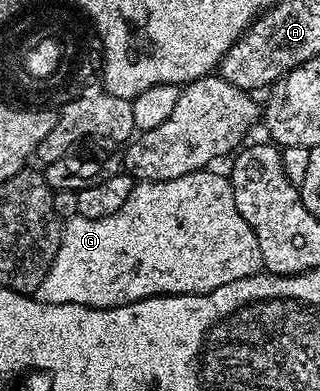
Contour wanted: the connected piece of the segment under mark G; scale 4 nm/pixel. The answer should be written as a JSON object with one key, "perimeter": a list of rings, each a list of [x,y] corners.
{"perimeter":[[[201,170],[191,172],[182,178],[173,180],[142,180],[133,183],[130,190],[130,198],[122,205],[122,210],[110,214],[110,218],[82,218],[74,216],[63,221],[60,230],[60,245],[58,254],[54,254],[54,262],[42,278],[42,282],[36,287],[34,296],[41,304],[81,304],[91,308],[117,308],[123,304],[129,304],[135,300],[145,300],[151,296],[197,296],[206,294],[210,290],[218,290],[218,286],[226,286],[226,282],[238,282],[238,278],[250,278],[257,276],[264,268],[262,262],[262,250],[258,250],[258,238],[254,238],[254,230],[238,214],[234,206],[234,190],[232,181],[227,175],[219,176],[213,170]]]}

